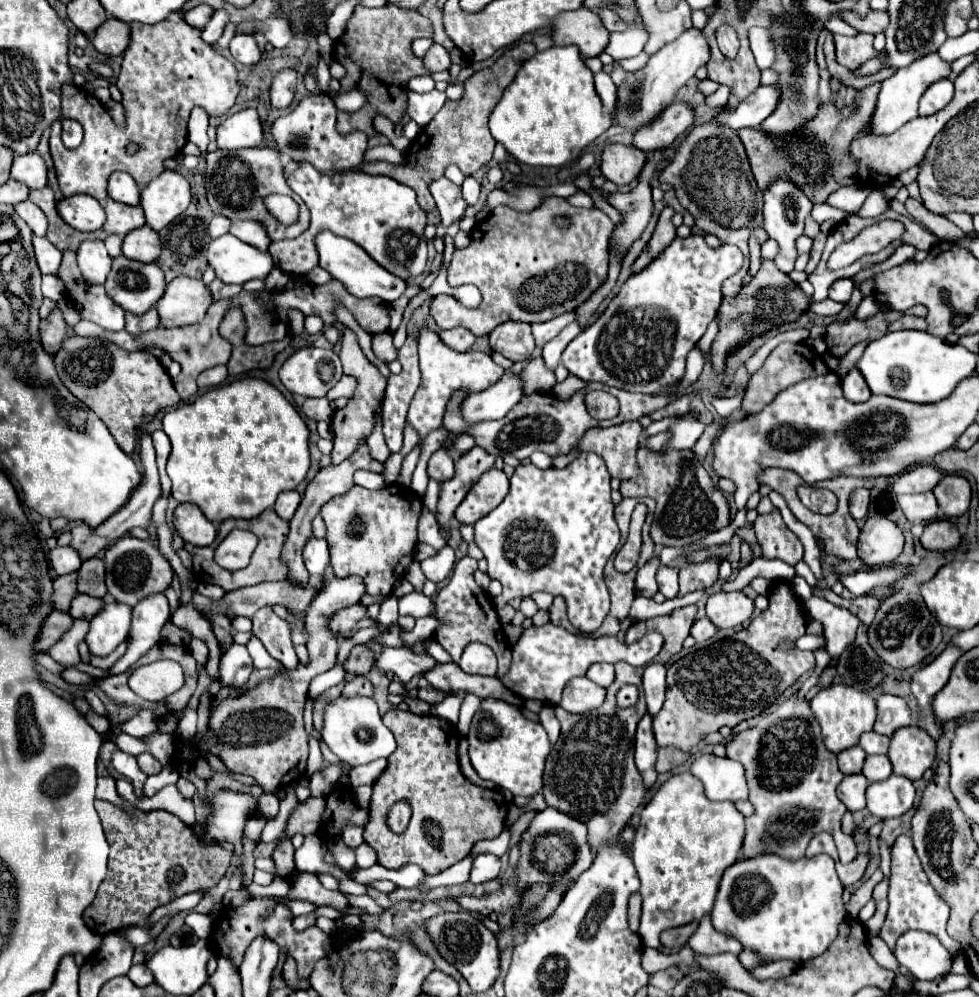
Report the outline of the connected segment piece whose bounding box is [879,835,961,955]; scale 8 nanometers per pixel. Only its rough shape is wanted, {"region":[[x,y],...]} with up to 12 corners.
{"region":[[909,835],[891,847],[889,911],[879,937],[893,951],[909,929],[945,931],[949,905],[929,883]]}

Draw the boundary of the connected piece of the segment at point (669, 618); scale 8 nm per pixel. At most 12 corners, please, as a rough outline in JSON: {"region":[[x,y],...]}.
{"region":[[697,607],[637,621],[624,640],[632,644],[659,631],[665,645],[654,661],[666,664],[683,649]]}

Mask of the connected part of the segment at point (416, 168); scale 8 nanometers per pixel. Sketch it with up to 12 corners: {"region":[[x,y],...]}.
{"region":[[531,41],[465,81],[405,153],[403,165],[363,163],[431,211],[429,183],[455,163],[475,175],[491,161],[487,121]]}

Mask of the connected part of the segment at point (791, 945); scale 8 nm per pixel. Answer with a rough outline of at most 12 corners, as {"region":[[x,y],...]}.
{"region":[[829,855],[723,873],[711,919],[763,963],[821,955],[845,921]]}

